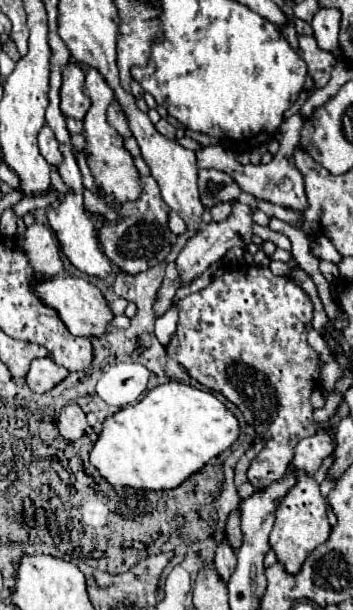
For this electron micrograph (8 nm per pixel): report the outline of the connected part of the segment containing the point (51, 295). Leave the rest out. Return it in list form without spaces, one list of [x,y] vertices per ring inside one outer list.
[[[54,276],[50,280],[40,280],[38,284],[34,284],[32,290],[36,292],[38,298],[42,298],[44,304],[52,306],[60,314],[62,322],[74,336],[100,338],[108,332],[114,312],[110,310],[100,288],[94,286],[92,282],[86,282],[84,278],[74,278],[74,276]]]

